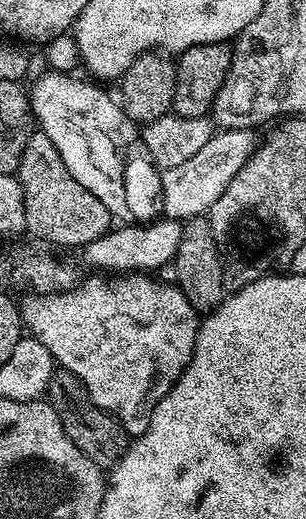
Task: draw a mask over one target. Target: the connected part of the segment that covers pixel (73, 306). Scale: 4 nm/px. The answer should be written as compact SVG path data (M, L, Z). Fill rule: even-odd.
M129 273L127 275L88 275L81 280L73 289L66 289L62 293L42 293L39 295L29 295L25 301L22 301L22 325L31 336L36 337L42 343L42 347L49 349L55 364L61 370L73 373L86 387L89 392L90 399L106 412L112 414L124 426L128 435L139 435L148 430L150 423L150 415L154 411L154 407L158 407L158 403L170 391L170 387L174 387L176 380L182 375L182 371L190 363L192 352L194 351L194 343L196 336L200 330L201 318L198 316L198 310L186 299L186 295L180 290L179 285L169 283L163 285L160 281L155 281L155 276L145 275L143 273Z

